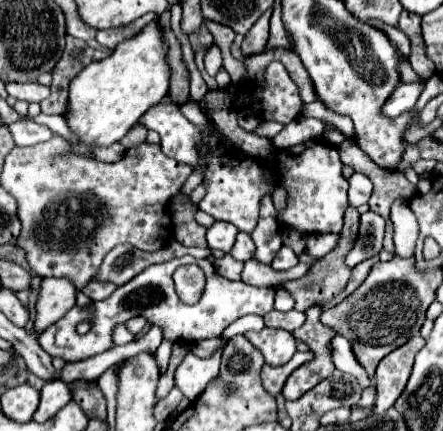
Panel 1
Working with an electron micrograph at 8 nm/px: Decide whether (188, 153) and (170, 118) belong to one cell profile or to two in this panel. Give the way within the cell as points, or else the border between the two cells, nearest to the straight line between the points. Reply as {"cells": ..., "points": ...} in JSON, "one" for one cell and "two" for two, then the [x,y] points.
{"cells":"one","points":[[183,124]]}

